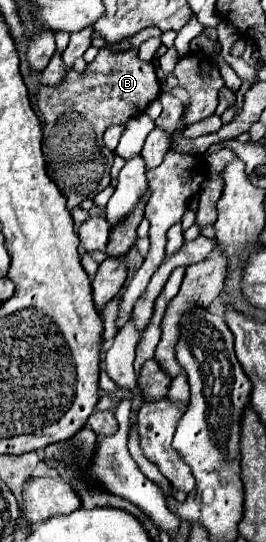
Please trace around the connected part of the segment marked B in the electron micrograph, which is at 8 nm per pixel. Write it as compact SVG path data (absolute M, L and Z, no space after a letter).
M155 27L143 29L143 33L137 33L129 41L133 43L131 51L113 53L107 49L99 49L97 59L89 65L85 75L77 75L71 71L59 87L45 87L39 85L37 89L37 107L43 115L43 155L47 165L47 175L53 179L53 183L59 187L59 191L67 199L67 207L77 207L83 199L93 199L97 193L101 193L111 183L111 165L113 165L113 151L109 151L103 143L103 133L111 125L123 125L129 121L129 117L135 117L145 111L145 107L155 101L161 93L161 85L155 77L155 67L147 61L141 61L137 57L137 49L143 41L151 37L159 37L161 31Z

